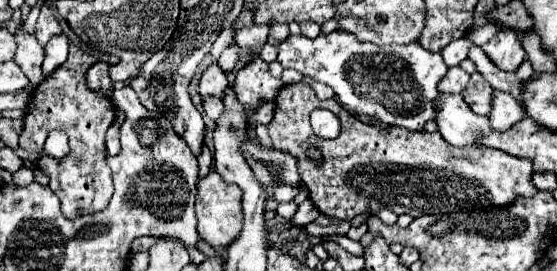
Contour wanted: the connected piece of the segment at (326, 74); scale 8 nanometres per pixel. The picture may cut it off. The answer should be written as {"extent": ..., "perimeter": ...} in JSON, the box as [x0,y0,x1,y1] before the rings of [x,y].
{"extent":[277,28,447,130],"perimeter":[[[341,28],[321,34],[315,40],[303,34],[289,36],[279,46],[277,60],[283,68],[293,68],[331,86],[341,106],[359,120],[365,118],[369,122],[383,122],[407,130],[423,130],[425,122],[435,118],[433,98],[439,92],[437,82],[447,74],[441,54],[427,52],[419,44],[375,46],[357,40],[357,36]]]}

